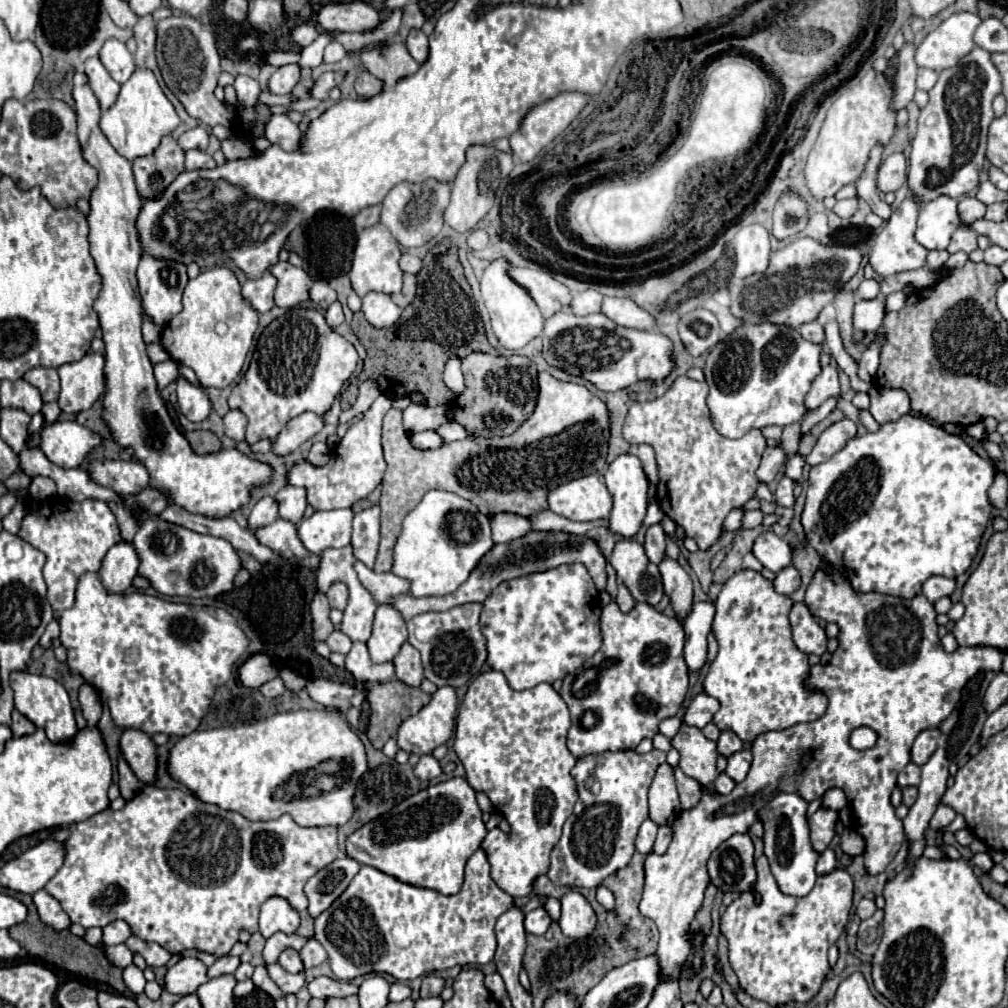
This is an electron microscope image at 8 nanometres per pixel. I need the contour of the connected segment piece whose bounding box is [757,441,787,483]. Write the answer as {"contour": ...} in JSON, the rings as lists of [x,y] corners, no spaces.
{"contour":[[[777,441],[775,447],[767,447],[765,453],[763,453],[763,461],[757,469],[757,477],[759,481],[765,481],[765,483],[771,483],[773,477],[777,475],[777,471],[781,469],[781,465],[785,463],[785,449],[783,449],[783,443]]]}

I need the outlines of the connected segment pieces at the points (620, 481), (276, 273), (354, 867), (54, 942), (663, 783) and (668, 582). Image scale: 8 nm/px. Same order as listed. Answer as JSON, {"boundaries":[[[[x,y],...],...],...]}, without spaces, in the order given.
{"boundaries":[[[[629,453],[619,455],[609,465],[609,469],[605,473],[605,485],[607,485],[607,489],[611,491],[611,497],[613,497],[613,509],[611,509],[611,515],[609,515],[611,531],[615,531],[615,533],[629,539],[643,525],[647,505],[649,505],[649,499],[647,499],[647,475],[643,471],[641,461],[635,455],[629,455]]],[[[279,261],[277,265],[271,267],[271,273],[277,279],[277,287],[275,287],[275,305],[277,307],[291,309],[309,299],[309,289],[314,279],[309,277],[303,269],[293,267],[291,263]]],[[[345,855],[323,867],[317,875],[313,875],[305,885],[311,917],[321,915],[347,889],[347,885],[359,873],[359,869],[359,861]]],[[[25,901],[25,905],[29,907],[29,917],[27,917],[23,923],[11,927],[9,933],[11,933],[11,937],[13,937],[15,941],[19,941],[19,945],[21,945],[29,955],[41,957],[41,959],[45,959],[47,963],[51,963],[51,965],[55,965],[55,967],[61,967],[61,969],[67,969],[67,971],[71,971],[71,973],[75,973],[75,975],[83,975],[83,977],[89,977],[89,979],[95,979],[95,977],[97,977],[99,983],[107,983],[107,985],[111,985],[115,991],[119,991],[121,995],[125,995],[127,999],[135,999],[133,993],[131,993],[131,991],[125,987],[125,983],[123,983],[121,969],[117,969],[115,965],[111,965],[111,963],[107,961],[105,951],[103,951],[99,945],[97,945],[97,947],[87,945],[81,937],[73,935],[69,929],[63,929],[63,931],[49,929],[47,925],[43,925],[43,921],[39,921],[39,915],[37,915],[35,905],[33,905],[31,901]]],[[[661,763],[649,789],[649,819],[657,825],[671,825],[679,809],[681,805],[675,789],[673,767],[669,763]]],[[[669,557],[659,565],[659,571],[663,575],[665,595],[671,599],[671,607],[675,611],[677,621],[683,625],[693,609],[691,577],[683,571],[683,567],[677,561],[671,561]]]]}

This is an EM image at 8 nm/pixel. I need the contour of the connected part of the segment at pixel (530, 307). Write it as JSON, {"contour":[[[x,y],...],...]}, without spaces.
{"contour":[[[495,259],[481,277],[481,293],[485,299],[487,311],[491,315],[493,331],[499,337],[499,343],[505,349],[515,351],[515,349],[525,347],[529,341],[533,341],[535,337],[539,337],[543,333],[545,319],[539,313],[539,307],[535,305],[535,301],[531,301],[531,295],[527,293],[527,289],[523,289],[521,285],[511,281],[509,267],[511,267],[511,263],[507,259]]]}

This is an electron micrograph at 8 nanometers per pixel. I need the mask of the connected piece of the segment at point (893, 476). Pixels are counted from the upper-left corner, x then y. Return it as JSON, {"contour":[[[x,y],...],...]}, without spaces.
{"contour":[[[903,415],[897,423],[881,425],[881,431],[877,431],[877,433],[867,433],[863,437],[857,435],[839,453],[835,453],[829,461],[811,467],[805,509],[801,515],[801,523],[807,531],[807,541],[817,549],[817,553],[823,557],[823,561],[837,565],[837,567],[847,567],[853,571],[853,579],[851,579],[853,589],[857,589],[861,593],[879,591],[879,593],[887,593],[887,595],[895,595],[895,597],[903,597],[903,599],[913,599],[915,595],[921,593],[923,581],[927,581],[929,577],[933,577],[933,575],[959,577],[969,569],[971,561],[977,555],[981,537],[983,537],[987,523],[989,523],[989,517],[991,517],[987,489],[991,487],[991,483],[995,479],[995,467],[999,467],[997,461],[989,461],[989,459],[979,457],[961,437],[945,433],[939,425],[935,425],[927,419],[921,419],[917,415]]]}

